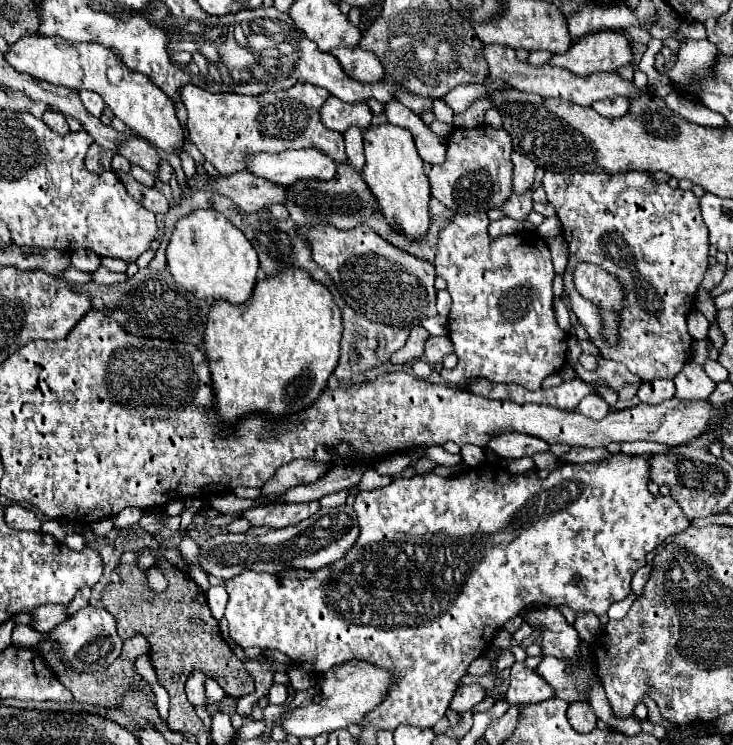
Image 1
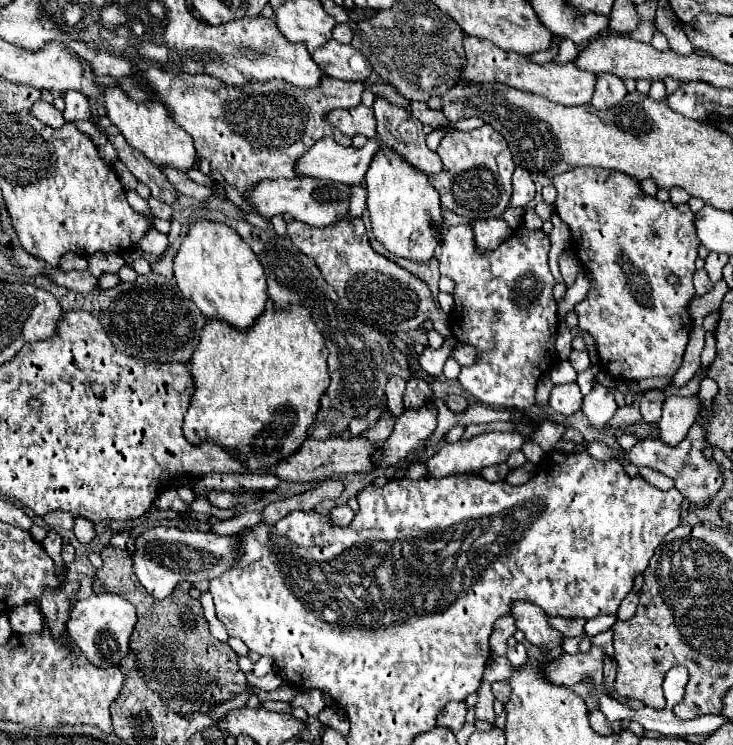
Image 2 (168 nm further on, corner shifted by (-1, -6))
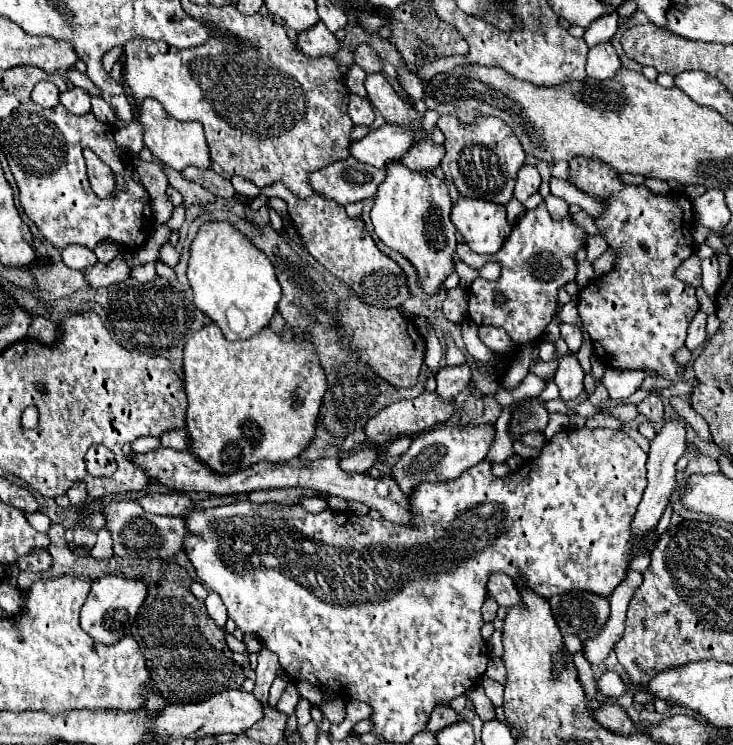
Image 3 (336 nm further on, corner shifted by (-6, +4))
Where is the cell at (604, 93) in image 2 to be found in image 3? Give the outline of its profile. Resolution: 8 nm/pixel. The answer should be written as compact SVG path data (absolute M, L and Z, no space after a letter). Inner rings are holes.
M604 42L600 46L590 48L588 54L588 76L594 80L610 80L614 78L622 68L622 62L610 42Z

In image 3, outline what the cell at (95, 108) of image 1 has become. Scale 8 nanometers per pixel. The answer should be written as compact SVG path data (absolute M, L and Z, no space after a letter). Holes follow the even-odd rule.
M72 88L60 94L60 102L68 108L68 112L80 116L90 112L90 96L82 88Z

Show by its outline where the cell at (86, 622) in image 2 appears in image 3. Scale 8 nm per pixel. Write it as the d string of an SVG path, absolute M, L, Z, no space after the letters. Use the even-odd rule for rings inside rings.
M104 576L104 578L92 582L90 594L80 612L80 624L88 632L88 636L92 636L96 642L102 642L106 646L116 644L120 638L124 638L130 632L136 612L142 606L144 598L146 598L146 586L140 580Z

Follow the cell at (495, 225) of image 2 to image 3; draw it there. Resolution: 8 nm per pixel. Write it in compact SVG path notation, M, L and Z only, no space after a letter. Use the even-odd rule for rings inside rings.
M472 198L454 204L452 222L476 254L496 254L512 230L502 204Z

